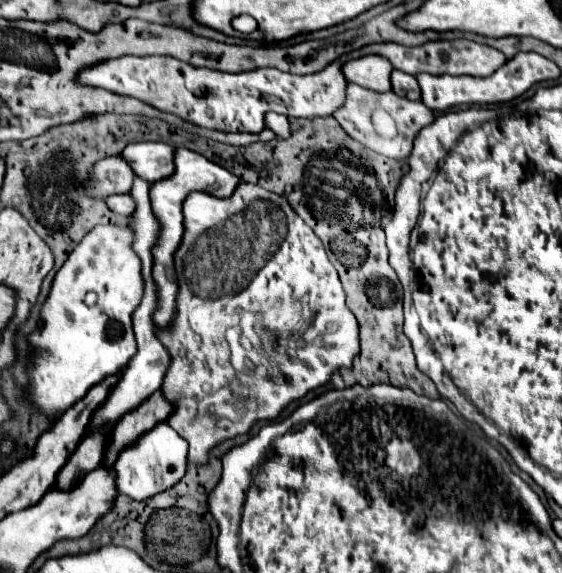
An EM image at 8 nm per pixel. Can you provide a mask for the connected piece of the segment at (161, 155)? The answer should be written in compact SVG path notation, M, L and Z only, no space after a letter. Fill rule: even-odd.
M131 143L125 147L123 157L129 161L133 171L141 177L147 179L149 183L167 179L175 171L173 163L175 147L167 143Z

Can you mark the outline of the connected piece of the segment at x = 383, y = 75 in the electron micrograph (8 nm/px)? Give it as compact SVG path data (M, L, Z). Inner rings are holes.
M365 55L345 63L343 73L349 83L357 83L371 91L391 91L391 63L379 55Z

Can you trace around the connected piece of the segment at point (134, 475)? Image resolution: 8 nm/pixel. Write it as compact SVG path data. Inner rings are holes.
M167 421L157 423L151 431L143 433L133 445L125 447L117 461L115 461L115 471L117 471L117 489L137 501L149 499L169 487L173 487L187 471L187 443L185 439L169 427Z

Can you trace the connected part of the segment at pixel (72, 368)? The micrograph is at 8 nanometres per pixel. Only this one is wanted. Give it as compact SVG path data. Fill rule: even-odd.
M129 221L121 225L93 227L93 231L89 231L89 235L85 235L85 239L71 251L69 259L55 275L51 293L41 311L43 327L31 335L31 343L35 345L37 353L33 357L33 367L29 369L31 383L25 387L27 401L37 405L45 415L61 415L93 385L103 381L107 375L123 369L137 353L131 315L143 297L143 275L141 259L131 249L131 241L133 231L129 227Z

